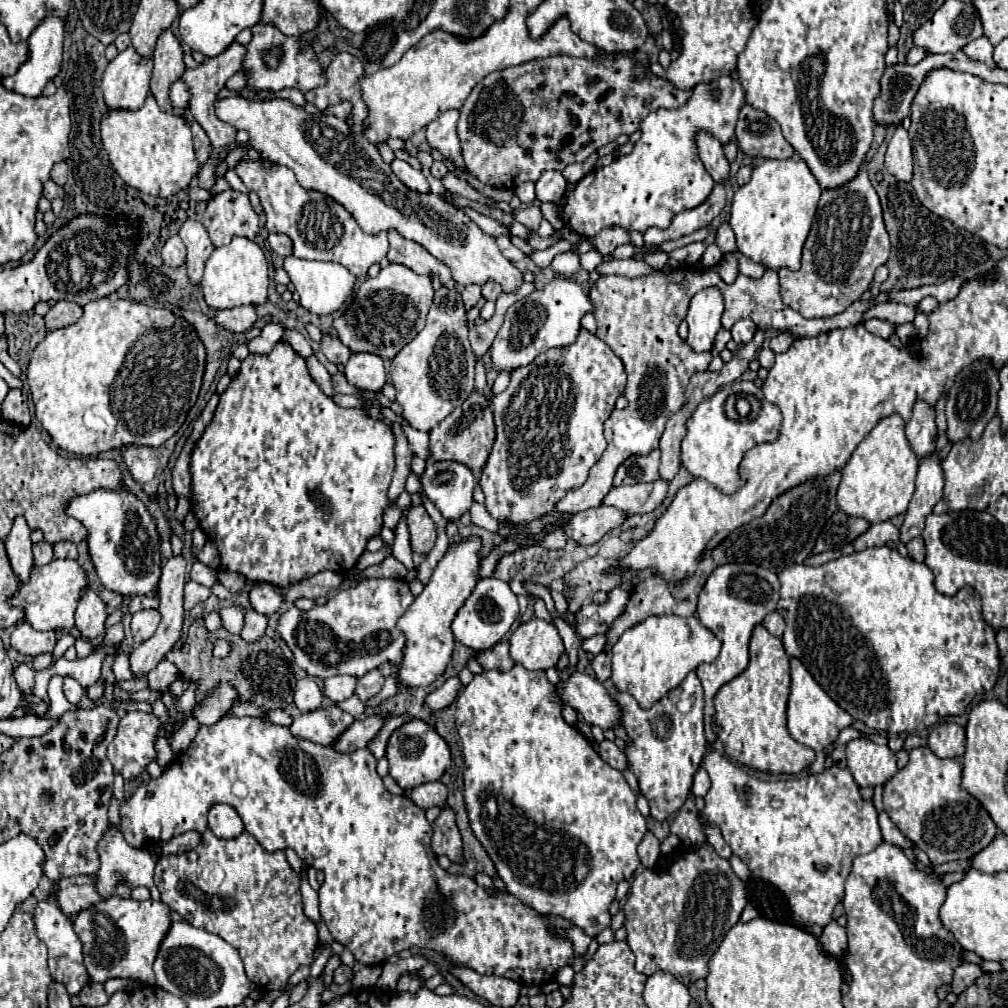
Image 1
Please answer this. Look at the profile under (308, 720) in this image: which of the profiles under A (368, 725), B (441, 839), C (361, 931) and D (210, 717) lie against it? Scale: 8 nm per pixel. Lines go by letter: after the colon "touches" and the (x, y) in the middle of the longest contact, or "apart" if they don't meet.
A: touches (341, 732)
B: apart
C: touches (306, 739)
D: apart

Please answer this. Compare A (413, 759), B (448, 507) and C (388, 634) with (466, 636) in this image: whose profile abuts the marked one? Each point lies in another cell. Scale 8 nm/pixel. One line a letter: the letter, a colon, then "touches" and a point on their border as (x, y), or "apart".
A: apart
B: apart
C: apart

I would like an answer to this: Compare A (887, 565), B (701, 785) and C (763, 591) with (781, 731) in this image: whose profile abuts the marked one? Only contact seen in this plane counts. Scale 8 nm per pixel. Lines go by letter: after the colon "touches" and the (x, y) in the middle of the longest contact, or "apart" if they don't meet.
A: touches (784, 647)
B: apart
C: touches (729, 681)

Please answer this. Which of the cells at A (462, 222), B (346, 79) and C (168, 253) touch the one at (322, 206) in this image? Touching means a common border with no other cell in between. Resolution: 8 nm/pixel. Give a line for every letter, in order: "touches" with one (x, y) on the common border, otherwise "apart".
A: touches (326, 194)
B: apart
C: apart

